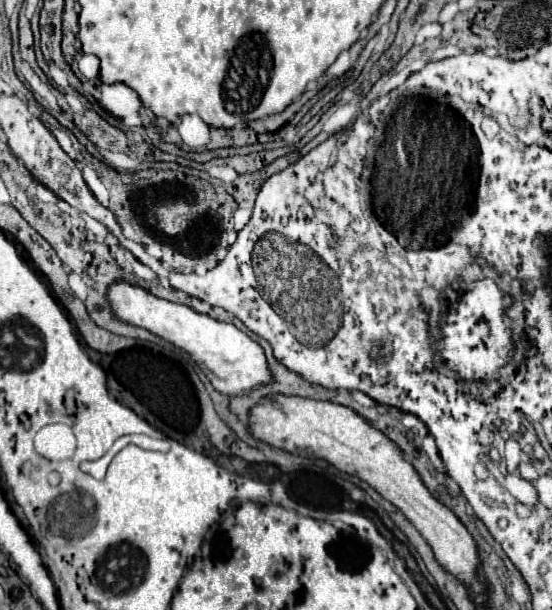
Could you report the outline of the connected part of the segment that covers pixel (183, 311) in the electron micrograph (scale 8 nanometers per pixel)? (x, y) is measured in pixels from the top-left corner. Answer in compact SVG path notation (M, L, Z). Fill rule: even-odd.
M127 281L111 283L107 287L105 297L111 305L115 319L135 327L143 327L159 335L161 339L189 353L195 363L205 365L213 375L217 375L221 379L221 381L213 381L213 387L217 391L225 395L241 395L261 383L271 381L271 373L269 373L267 359L263 355L261 345L257 345L249 335L245 335L233 323L223 323L223 321L211 319L209 315L197 313L187 305L155 297L151 291L131 285Z

